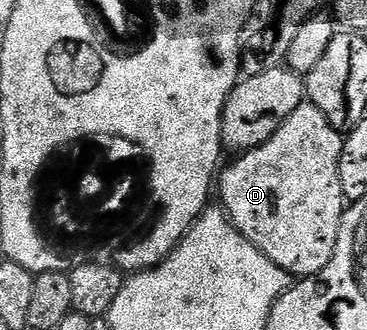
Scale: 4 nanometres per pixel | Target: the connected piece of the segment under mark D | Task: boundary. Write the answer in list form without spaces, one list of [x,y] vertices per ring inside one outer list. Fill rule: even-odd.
[[[306,100],[266,144],[243,151],[219,171],[218,198],[220,194],[222,209],[236,231],[297,279],[322,272],[334,256],[346,209],[340,179],[344,140],[331,120]]]

